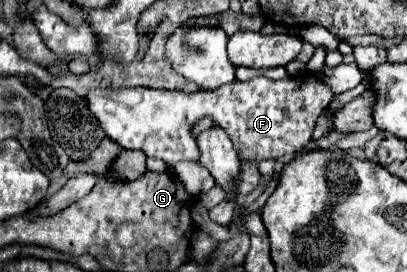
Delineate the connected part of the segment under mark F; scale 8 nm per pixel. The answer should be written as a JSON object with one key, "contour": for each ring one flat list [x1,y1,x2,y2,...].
{"contour":[[305,71,303,75,287,77,281,81,273,81,267,77,253,77,251,81,245,81,245,83,235,81,213,91,193,91,193,93,149,89,149,87,135,87,135,89,125,87,125,89,107,89,107,91,95,89,87,95,87,101,89,101,91,113,99,119,109,139,119,143,123,149,139,149,147,157,161,159,171,167,179,161,199,163,201,151,197,143,197,133,193,133,193,125,203,117,211,117,215,127,227,131,241,161,251,161,251,163,261,163,265,159,277,161,283,155,299,153,299,149,303,149,311,141,315,123,319,115,329,107,333,97,335,93,329,89,329,85,325,85,317,75]]}

